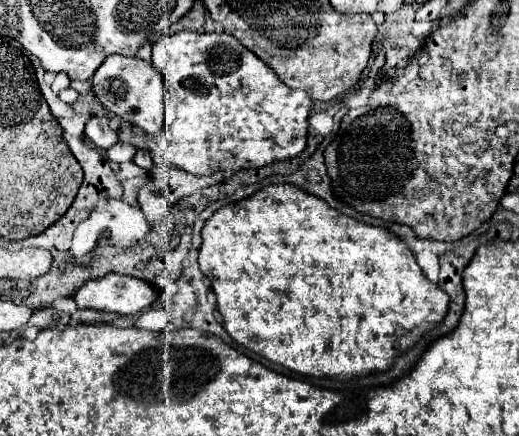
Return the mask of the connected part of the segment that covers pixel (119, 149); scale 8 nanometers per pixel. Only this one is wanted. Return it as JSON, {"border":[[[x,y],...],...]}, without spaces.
{"border":[[[117,143],[111,149],[107,149],[107,157],[111,163],[125,163],[125,161],[133,161],[135,157],[135,147],[125,145],[125,143]]]}

